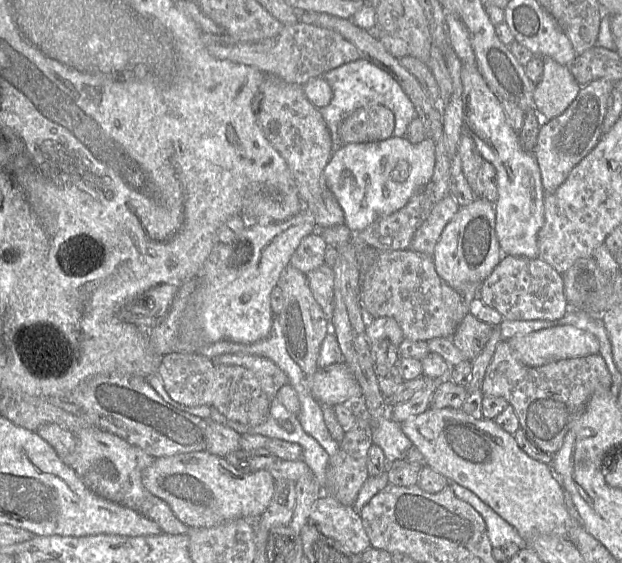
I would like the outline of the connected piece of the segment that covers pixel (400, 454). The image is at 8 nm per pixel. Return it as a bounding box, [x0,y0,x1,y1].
[372,411,413,464]

